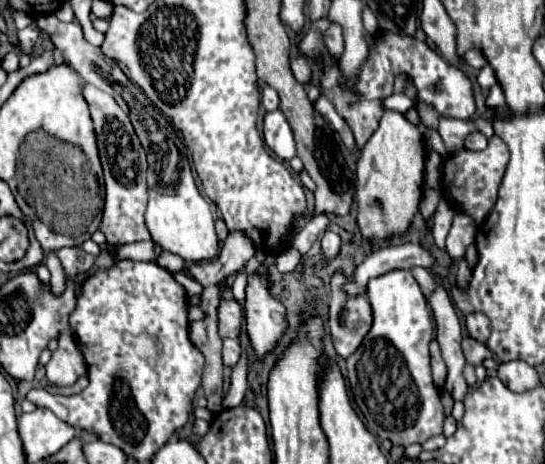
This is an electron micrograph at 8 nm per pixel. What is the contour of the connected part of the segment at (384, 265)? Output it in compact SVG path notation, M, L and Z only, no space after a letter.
M403 243L403 245L387 245L387 247L381 247L379 251L373 251L365 259L365 263L361 263L355 269L351 281L345 283L343 289L349 295L363 293L367 289L365 285L367 285L367 281L371 277L383 275L383 273L393 271L393 269L411 269L413 265L431 269L435 265L435 259L419 243Z

